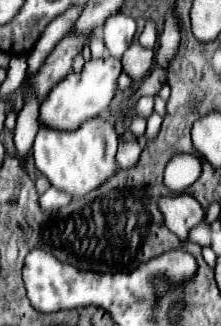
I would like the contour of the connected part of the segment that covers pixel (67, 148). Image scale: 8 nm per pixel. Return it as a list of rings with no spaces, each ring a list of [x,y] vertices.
[[[91,118],[81,124],[73,132],[59,132],[51,128],[39,128],[35,144],[33,144],[33,158],[37,170],[49,180],[49,184],[71,198],[83,198],[91,190],[103,186],[111,176],[117,172],[117,134],[113,124]]]

